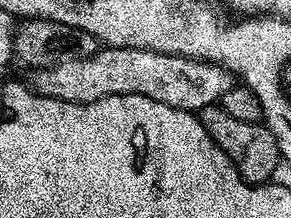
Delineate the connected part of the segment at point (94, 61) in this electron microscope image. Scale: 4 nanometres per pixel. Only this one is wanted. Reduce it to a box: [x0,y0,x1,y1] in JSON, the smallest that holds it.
[28,47,236,113]

